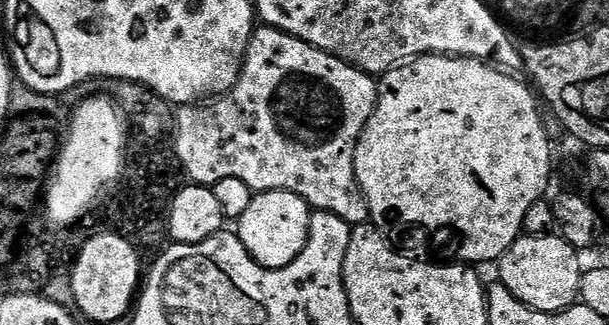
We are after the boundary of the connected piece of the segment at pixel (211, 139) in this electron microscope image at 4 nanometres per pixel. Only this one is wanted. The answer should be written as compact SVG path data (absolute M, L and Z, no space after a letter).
M266 25L256 26L255 32L251 35L247 57L243 62L243 72L239 75L237 85L228 91L226 95L220 95L202 105L183 105L178 108L175 116L175 134L173 136L173 146L175 157L179 160L179 165L184 176L187 175L192 184L214 188L217 181L225 181L225 177L237 177L237 181L245 181L252 191L288 191L297 193L306 201L308 207L315 211L328 211L337 217L341 217L352 225L363 225L370 220L371 211L367 208L367 202L363 196L363 190L359 188L357 173L355 172L355 150L357 141L369 121L369 117L375 112L375 106L379 100L379 89L376 80L367 75L364 71L358 71L353 65L341 61L335 55L325 53L297 37L287 35L284 31L278 31L276 27Z

